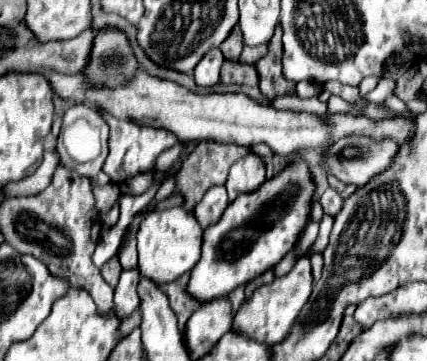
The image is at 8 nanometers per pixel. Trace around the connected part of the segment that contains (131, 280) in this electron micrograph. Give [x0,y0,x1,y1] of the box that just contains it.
[115,269,139,317]

